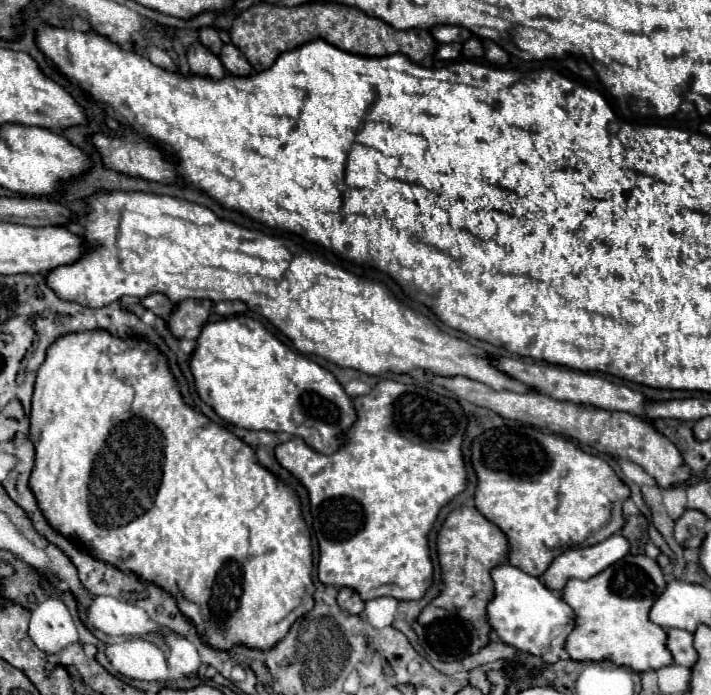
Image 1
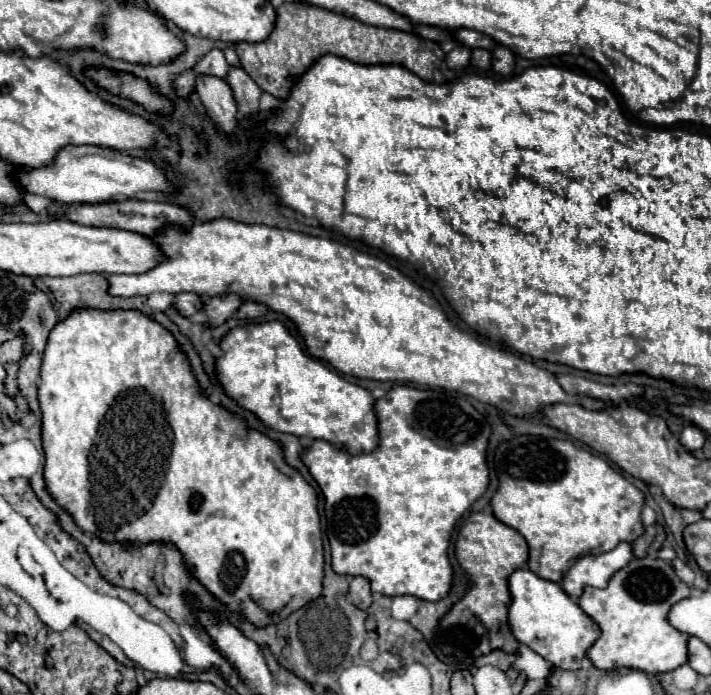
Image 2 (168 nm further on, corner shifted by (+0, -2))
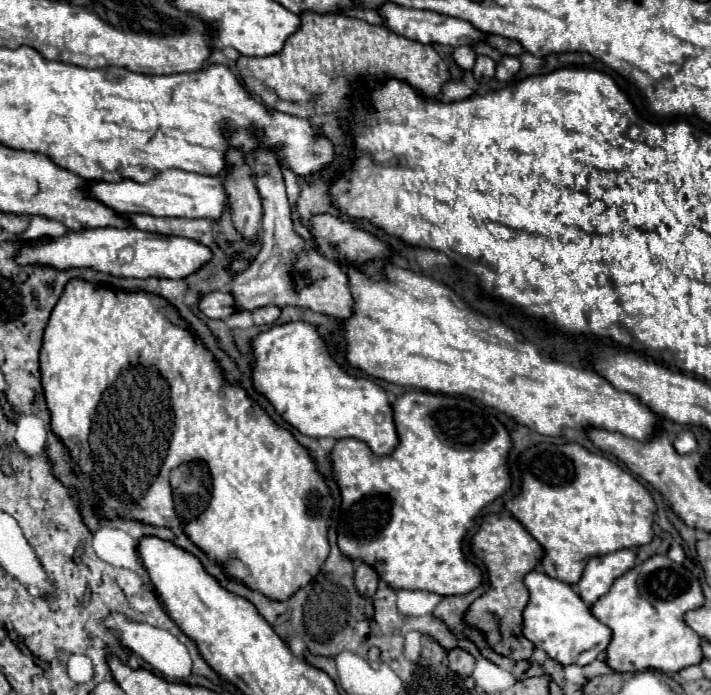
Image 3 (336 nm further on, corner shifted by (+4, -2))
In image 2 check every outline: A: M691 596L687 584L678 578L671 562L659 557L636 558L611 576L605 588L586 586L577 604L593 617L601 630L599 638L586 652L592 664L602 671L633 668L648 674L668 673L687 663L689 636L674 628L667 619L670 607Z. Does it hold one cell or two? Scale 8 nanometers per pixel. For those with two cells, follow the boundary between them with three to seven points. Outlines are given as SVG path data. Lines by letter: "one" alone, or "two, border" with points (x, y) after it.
A: one

